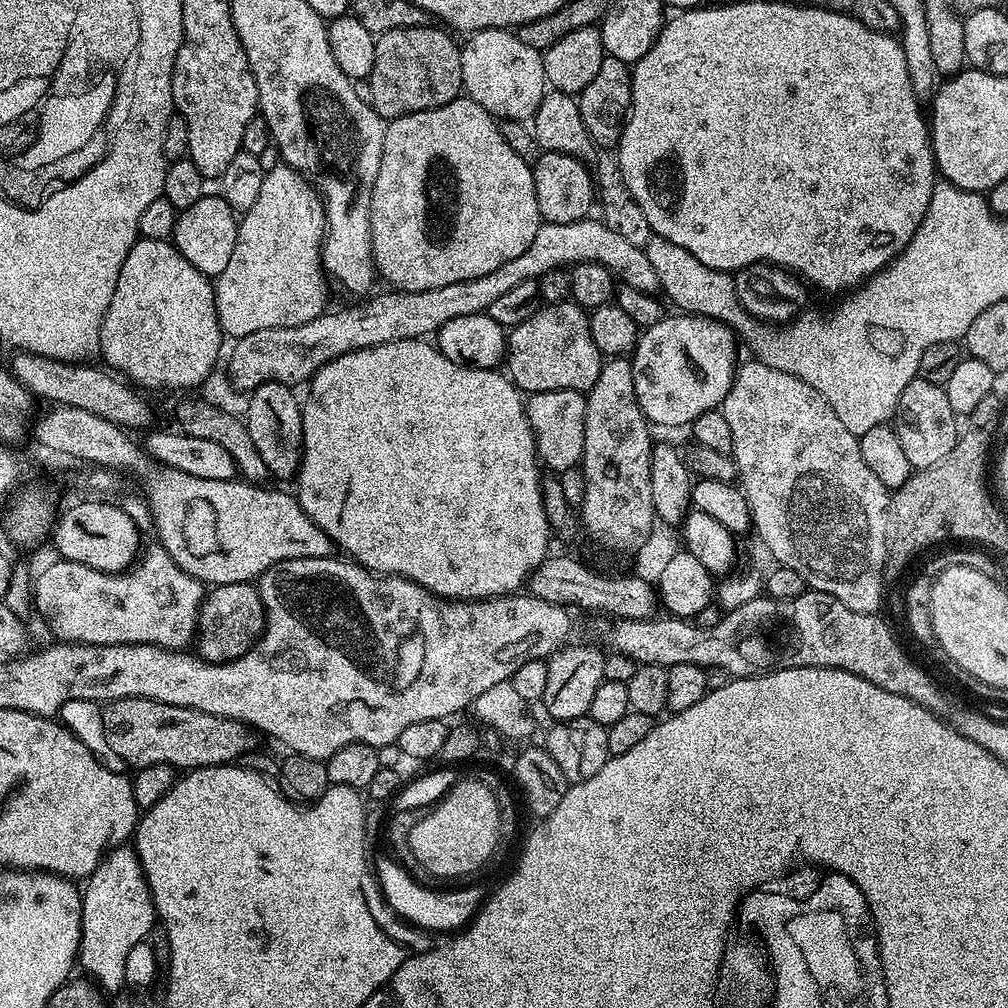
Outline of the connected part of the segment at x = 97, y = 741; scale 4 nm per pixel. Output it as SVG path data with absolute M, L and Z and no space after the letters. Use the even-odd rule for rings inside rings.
M134 698L105 702L76 699L64 703L58 716L64 727L70 729L82 741L85 751L94 754L96 760L111 772L127 773L148 765L160 764L170 765L176 770L195 771L198 768L235 763L245 753L255 751L258 746L255 731L238 720L206 714L193 708L170 706L150 699Z

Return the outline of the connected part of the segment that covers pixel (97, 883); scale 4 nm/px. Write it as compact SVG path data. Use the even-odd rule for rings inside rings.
M121 846L112 849L105 856L103 862L87 877L82 888L82 926L80 927L80 955L78 957L79 967L84 967L89 977L105 993L111 994L119 988L125 987L124 975L126 974L126 958L130 950L138 943L149 939L148 931L152 923L157 923L156 907L152 901L152 891L148 888L148 880L144 877L144 867L136 857L135 847Z

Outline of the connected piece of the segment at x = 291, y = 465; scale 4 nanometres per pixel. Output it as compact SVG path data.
M267 380L251 393L248 400L248 418L246 425L250 438L253 440L262 461L268 467L269 473L280 480L291 481L297 475L302 449L304 447L304 431L302 430L301 401L287 384L279 384L277 380Z

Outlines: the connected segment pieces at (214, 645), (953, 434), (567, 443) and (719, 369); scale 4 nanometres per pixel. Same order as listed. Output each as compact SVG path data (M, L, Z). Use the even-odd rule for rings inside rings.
M255 583L218 584L205 595L200 606L198 631L194 648L200 651L199 659L210 664L229 664L246 654L256 645L264 632L264 603Z
M919 378L912 380L910 386L902 390L902 398L898 398L896 414L890 423L896 429L898 442L902 442L902 451L906 453L913 470L942 462L942 458L954 450L958 439L958 417L954 410L950 410L950 398L946 398L943 387Z
M546 390L527 397L528 421L536 439L536 452L541 461L556 474L575 468L584 459L586 442L586 396L574 390Z
M665 315L664 319L654 326L643 329L630 356L638 406L649 425L661 424L664 428L680 428L683 424L691 426L700 415L717 411L723 405L730 386L736 381L738 367L738 337L727 324L720 320L711 320L709 316L675 315Z

